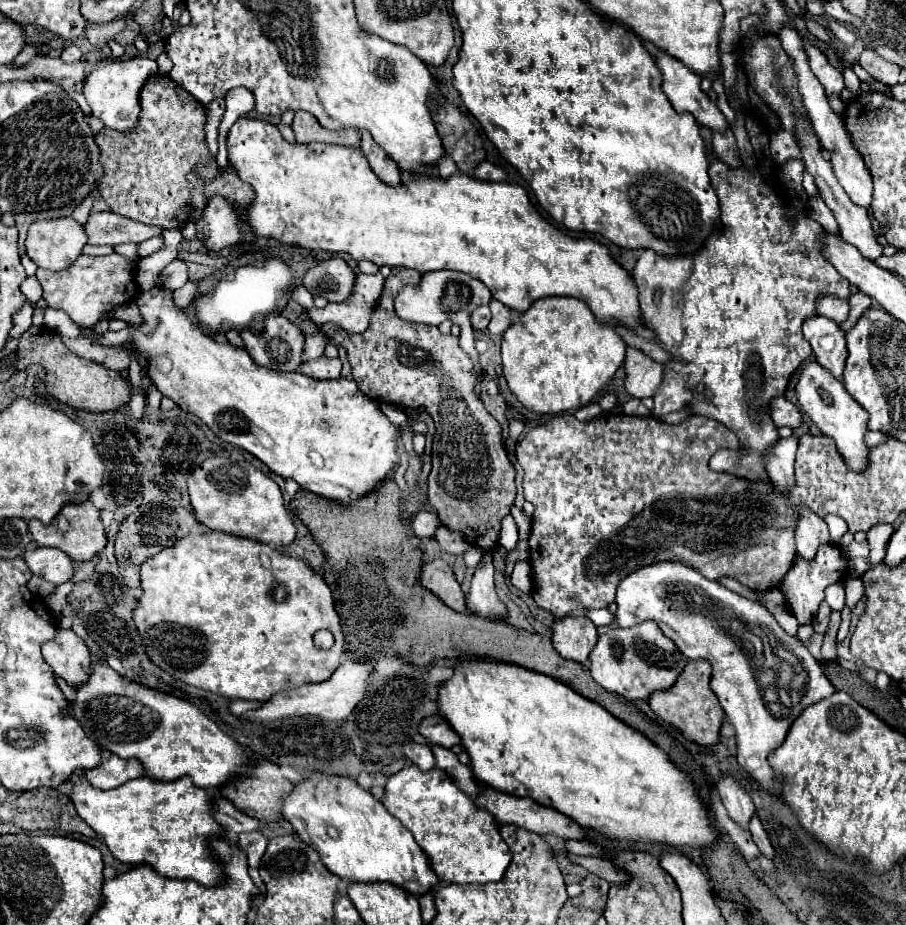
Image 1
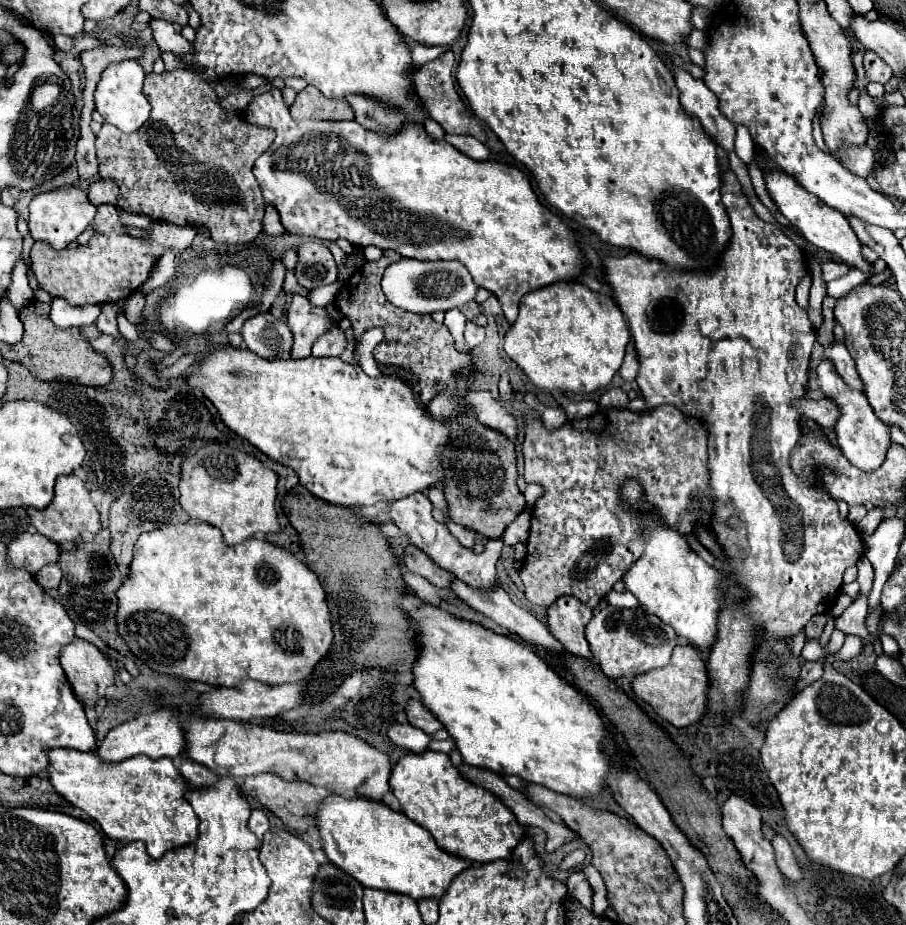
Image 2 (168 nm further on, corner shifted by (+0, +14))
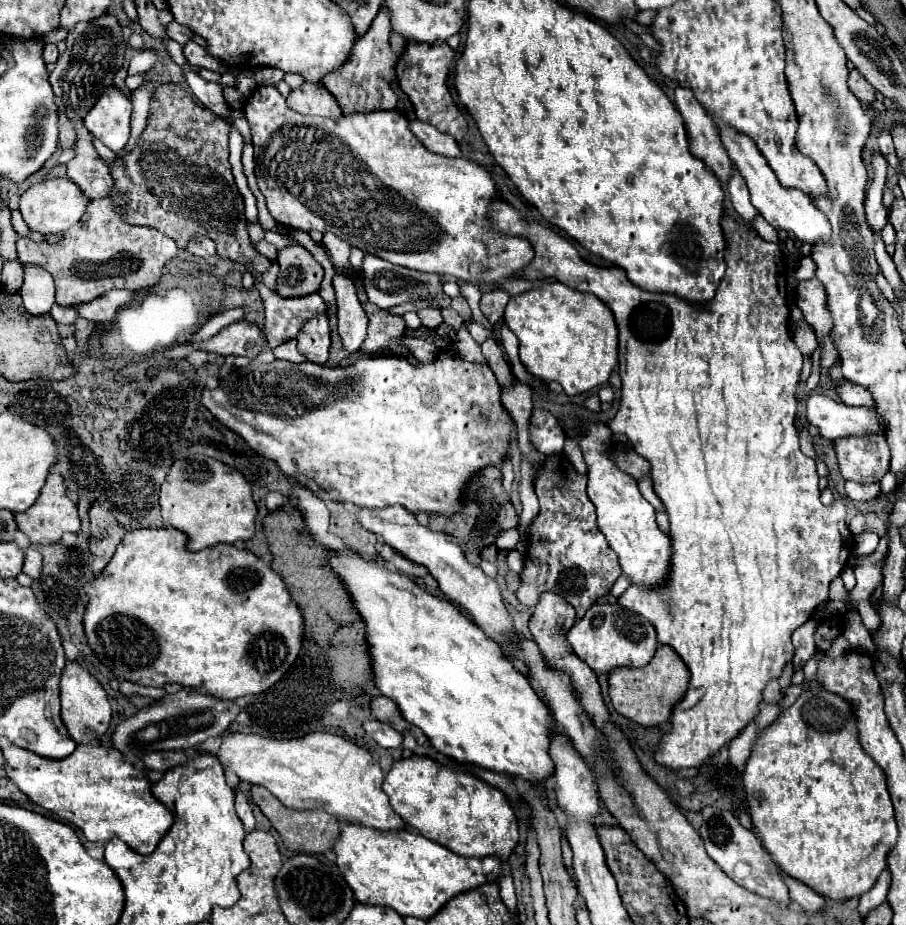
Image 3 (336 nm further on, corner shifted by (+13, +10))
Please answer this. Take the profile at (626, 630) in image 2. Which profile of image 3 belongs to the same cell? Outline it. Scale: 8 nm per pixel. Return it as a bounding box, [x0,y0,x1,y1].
[568,604,656,672]

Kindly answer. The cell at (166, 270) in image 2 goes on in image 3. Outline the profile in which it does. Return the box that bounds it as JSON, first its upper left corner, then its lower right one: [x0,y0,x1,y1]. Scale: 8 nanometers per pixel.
[76,290,134,322]

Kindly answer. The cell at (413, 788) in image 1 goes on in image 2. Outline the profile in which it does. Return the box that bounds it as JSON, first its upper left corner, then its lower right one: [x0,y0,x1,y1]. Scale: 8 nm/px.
[389,750,525,864]

